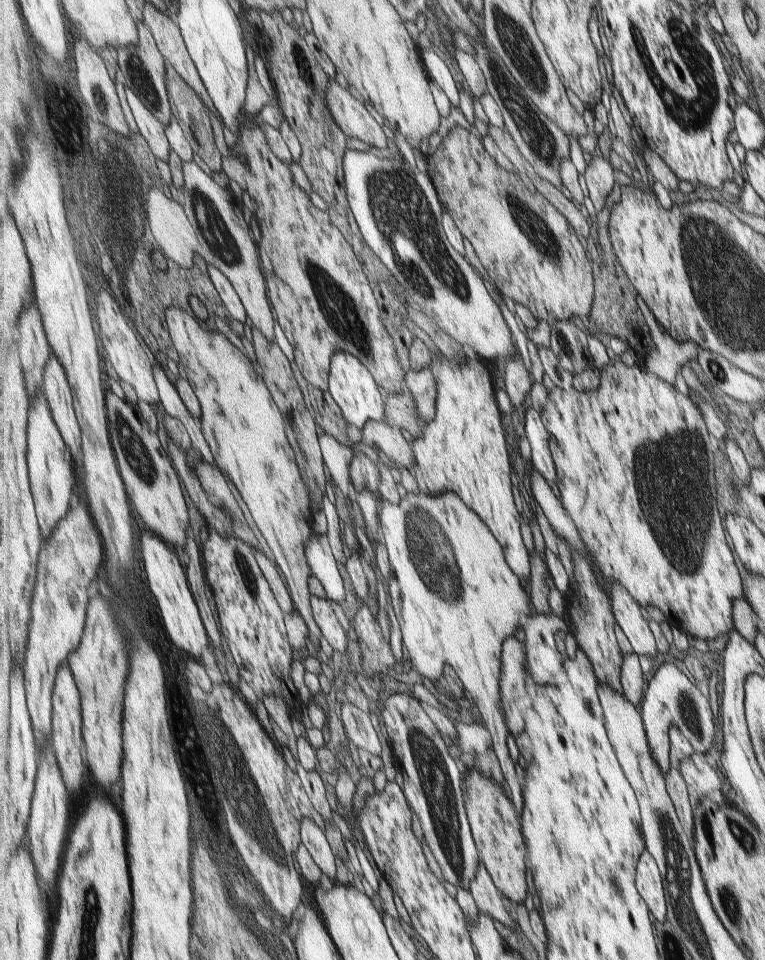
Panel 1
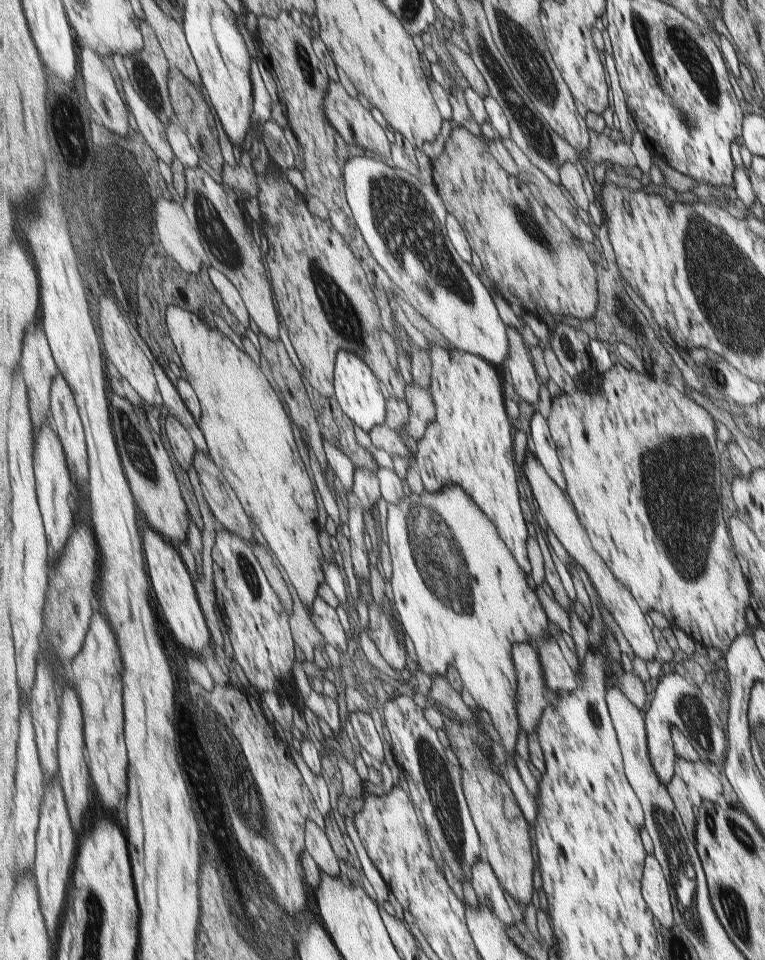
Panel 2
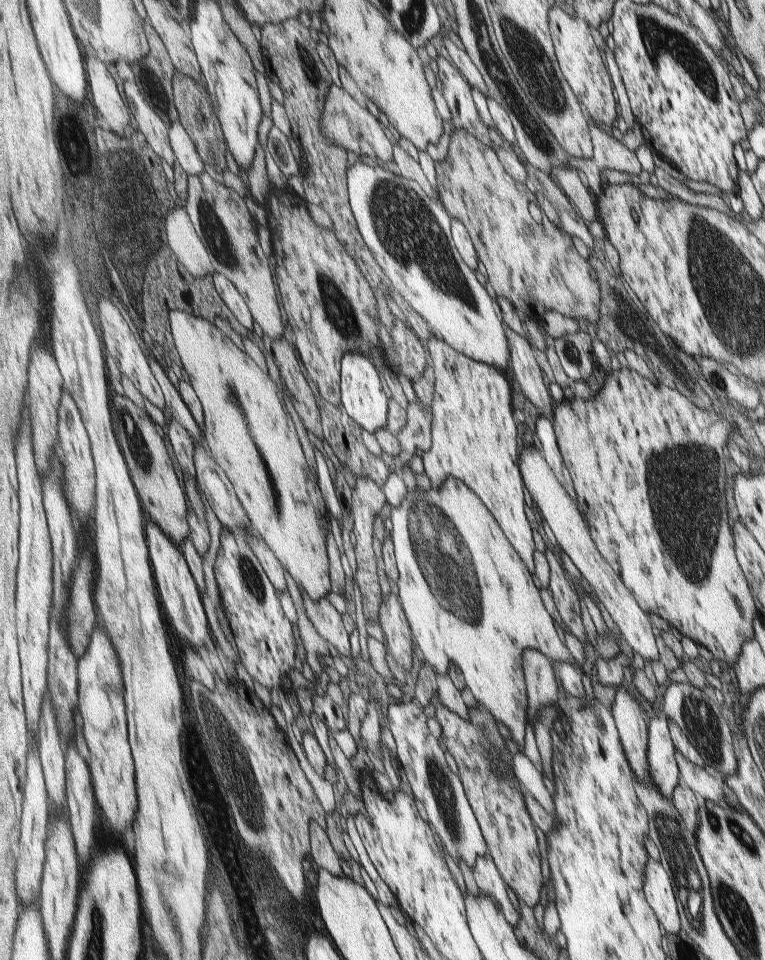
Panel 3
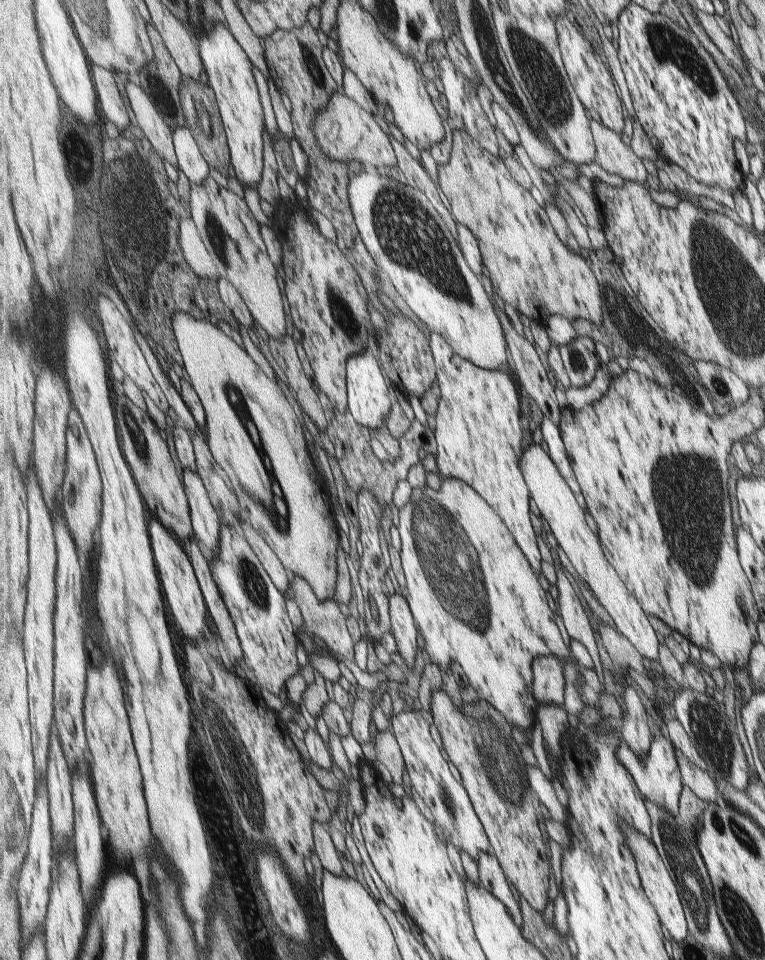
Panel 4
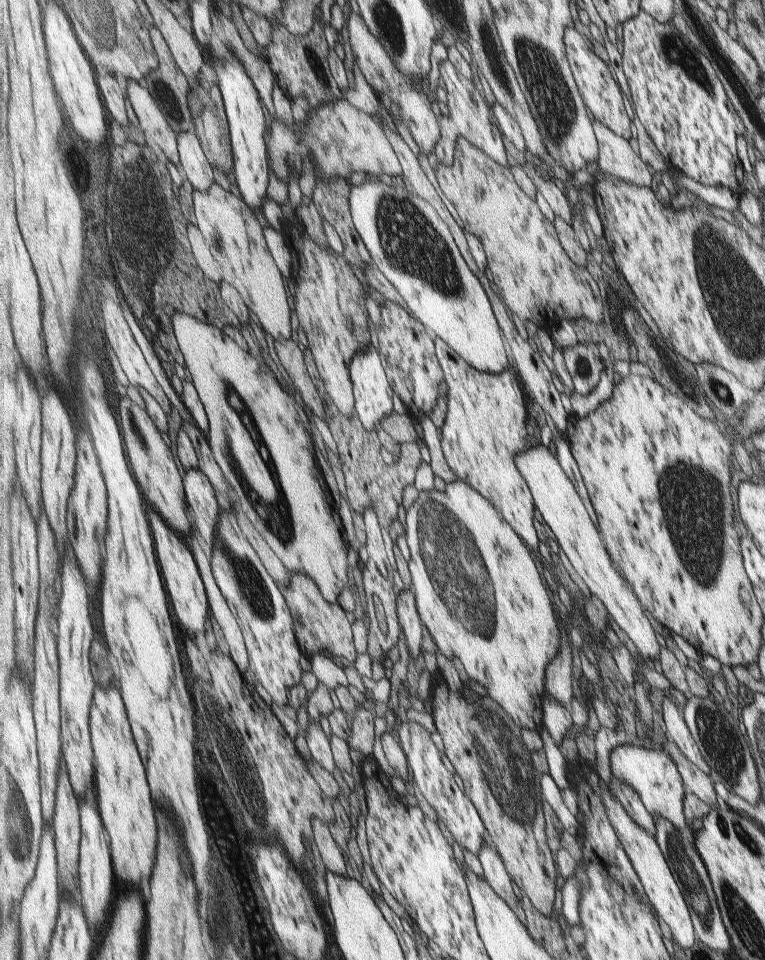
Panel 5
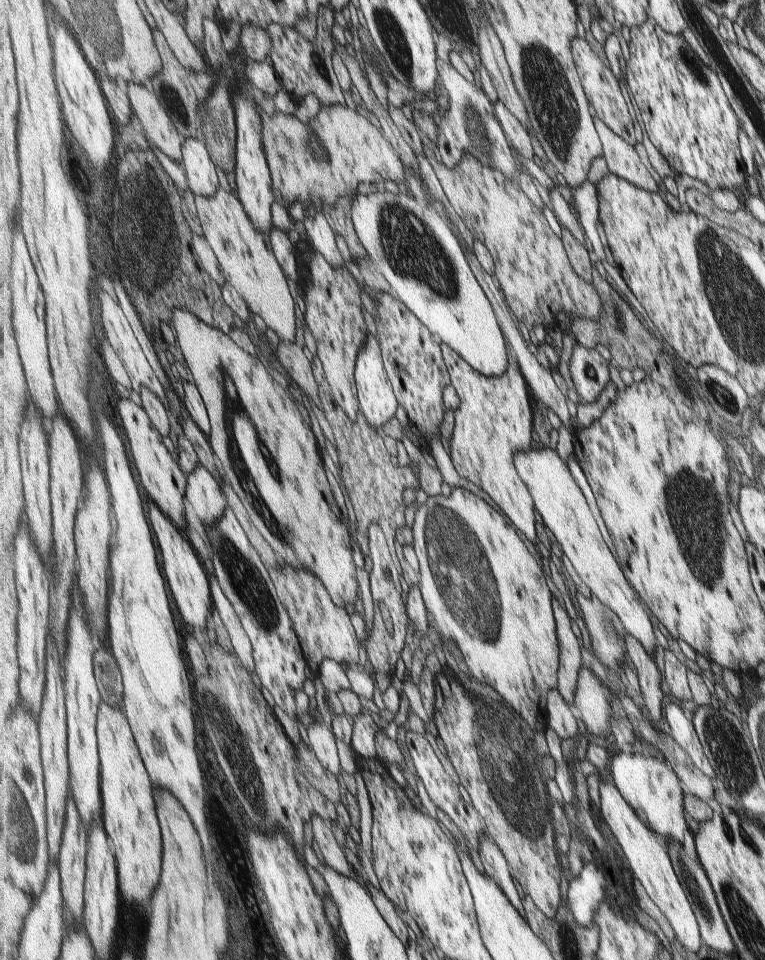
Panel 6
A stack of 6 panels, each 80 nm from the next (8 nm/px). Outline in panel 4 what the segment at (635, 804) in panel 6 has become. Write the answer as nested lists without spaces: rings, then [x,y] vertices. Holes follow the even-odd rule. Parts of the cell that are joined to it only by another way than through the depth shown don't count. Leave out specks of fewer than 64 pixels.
[[[660,736],[651,742],[650,751],[643,754],[643,758],[636,755],[629,747],[627,742],[621,738],[619,746],[617,746],[617,760],[627,768],[627,772],[633,776],[633,780],[637,783],[637,788],[640,788],[643,798],[654,802],[668,812],[673,818],[678,819],[678,798],[682,789],[680,781],[680,762],[678,757],[674,756],[674,748],[672,744]]]

